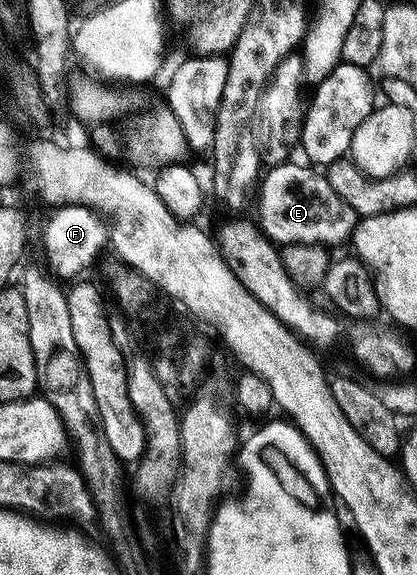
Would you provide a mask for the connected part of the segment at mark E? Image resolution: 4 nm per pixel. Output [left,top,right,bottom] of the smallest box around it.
[257,162,359,248]

